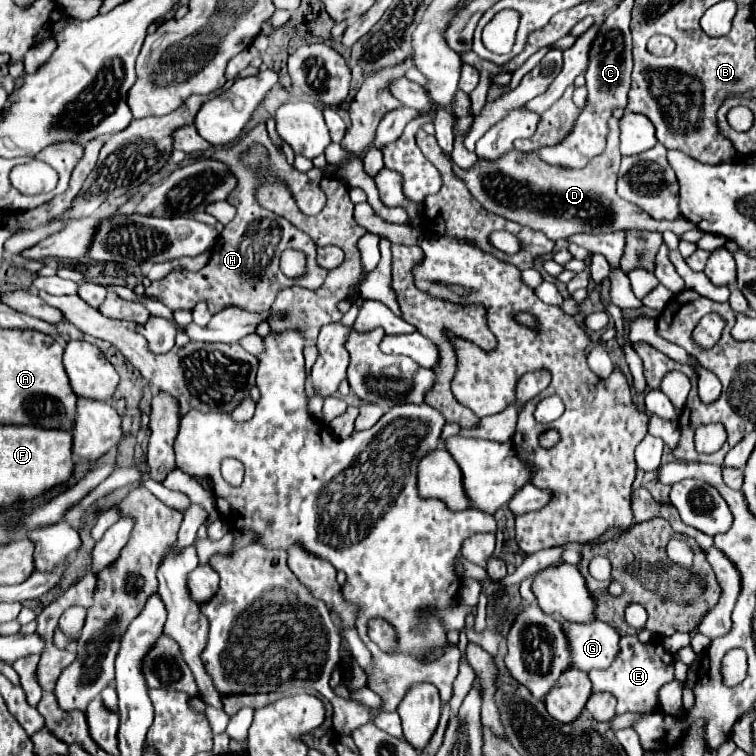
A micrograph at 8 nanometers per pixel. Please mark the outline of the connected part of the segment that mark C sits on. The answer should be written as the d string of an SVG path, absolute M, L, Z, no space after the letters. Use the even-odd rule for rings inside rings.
M623 1L601 23L599 33L589 51L589 67L585 73L589 95L587 95L585 107L581 109L573 131L563 141L533 151L541 161L545 161L549 165L557 165L557 167L583 169L593 157L603 153L609 119L613 117L613 109L627 107L627 93L631 89L631 71L633 71L633 53L631 53L633 43L631 43L631 31L629 31L631 9L633 9L633 1Z

